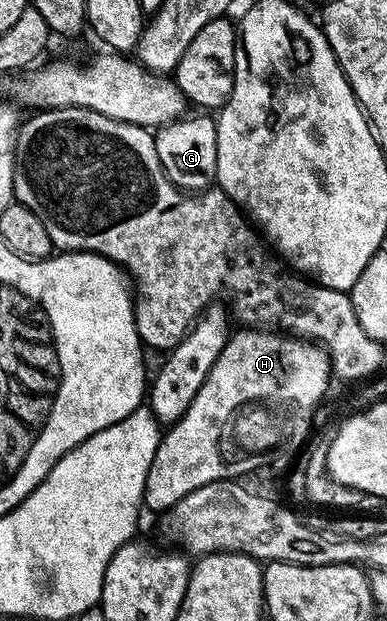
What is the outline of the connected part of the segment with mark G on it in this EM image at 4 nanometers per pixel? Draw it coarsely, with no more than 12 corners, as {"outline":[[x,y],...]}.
{"outline":[[185,114],[156,129],[167,178],[186,193],[217,178],[217,122]]}

